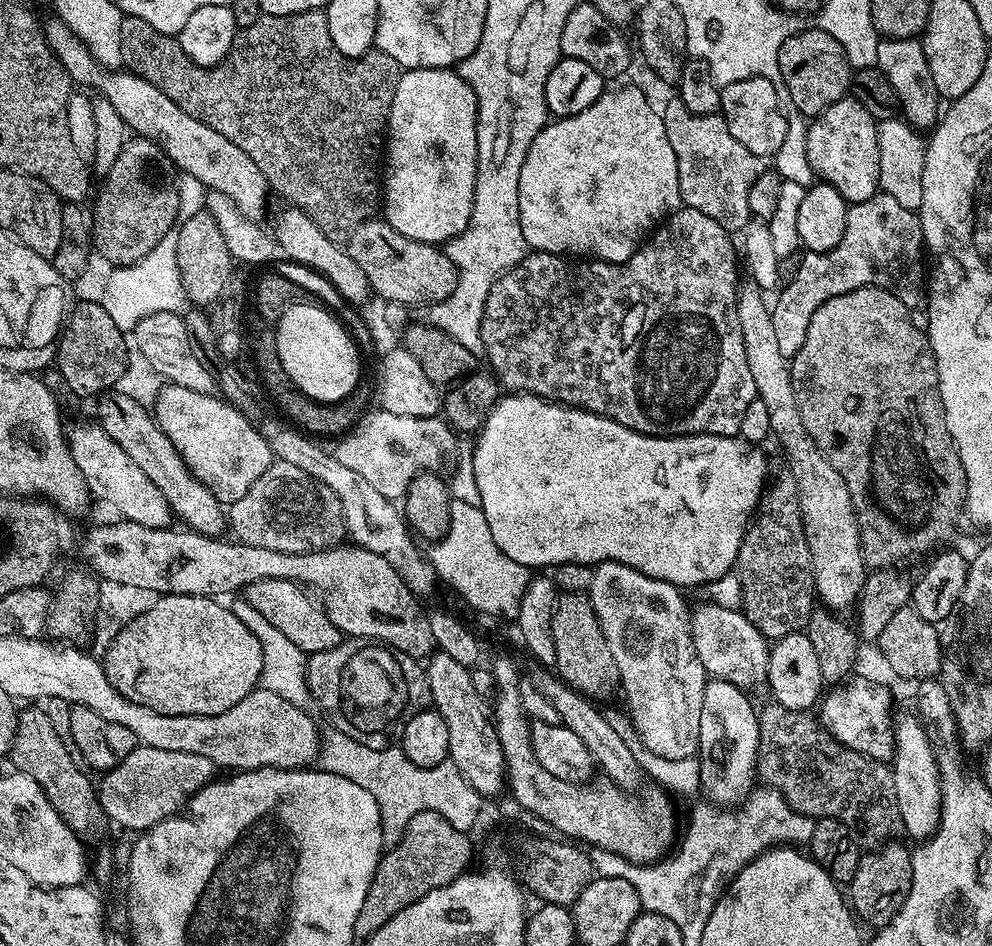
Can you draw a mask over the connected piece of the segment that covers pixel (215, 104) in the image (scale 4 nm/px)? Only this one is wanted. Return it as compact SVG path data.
M323 11L299 12L289 16L261 15L260 20L254 22L254 26L246 26L237 31L224 61L215 64L212 68L203 68L201 64L195 64L186 54L186 50L182 50L176 36L167 36L154 30L154 26L150 26L150 22L142 22L142 18L124 16L121 22L121 58L123 67L127 71L141 76L151 85L158 87L163 94L166 94L166 97L170 98L175 105L180 106L192 118L204 122L206 126L213 127L223 137L234 142L239 149L244 150L265 175L269 189L275 195L277 192L278 195L285 196L291 207L301 208L316 223L318 230L322 230L322 234L326 234L326 238L337 242L347 241L348 235L361 222L369 219L375 213L372 212L375 208L377 211L378 201L382 196L382 149L386 144L388 115L390 106L394 102L394 90L398 90L402 69L398 62L394 62L394 58L390 58L390 54L379 50L373 50L361 56L342 54L342 50L338 50L338 46L334 46L334 38L330 38L328 18Z

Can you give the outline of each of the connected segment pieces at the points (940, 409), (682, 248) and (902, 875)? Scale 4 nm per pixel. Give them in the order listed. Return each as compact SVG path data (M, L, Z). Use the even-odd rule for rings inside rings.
M859 288L850 290L846 294L838 294L822 302L818 310L814 310L814 318L810 318L810 327L806 330L806 342L802 342L802 350L798 350L798 354L791 356L790 363L794 394L798 398L798 414L802 414L802 424L806 426L806 434L810 434L812 441L822 450L830 466L834 466L834 470L842 474L852 495L856 520L860 523L860 549L864 555L865 565L872 570L896 570L904 566L900 564L914 559L915 556L927 557L933 550L939 549L943 545L940 543L955 530L956 523L962 520L964 499L968 497L966 474L962 470L958 450L946 426L944 403L938 386L936 355L928 341L927 331L914 326L907 306L885 288Z
M681 206L649 235L629 260L621 264L591 258L569 258L554 252L529 251L513 268L501 272L500 277L490 286L490 294L486 294L480 315L480 337L487 365L497 381L503 387L504 384L508 387L505 389L509 393L541 396L544 400L597 412L599 416L609 416L614 422L647 436L693 436L696 432L739 436L746 406L750 406L757 395L754 378L746 362L746 346L736 309L736 289L742 280L742 275L736 269L738 248L732 245L728 236L731 236L729 229L714 222L714 218L702 214L702 210Z
M889 842L861 855L858 870L854 870L854 878L847 885L846 896L853 913L863 923L865 920L871 926L883 926L890 923L894 914L898 914L898 910L906 902L911 881L912 852L904 849L900 842Z

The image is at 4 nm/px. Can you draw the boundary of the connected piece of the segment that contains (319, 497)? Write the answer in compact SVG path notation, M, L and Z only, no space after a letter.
M276 460L230 505L226 512L230 532L237 541L266 550L312 552L345 539L342 502L330 487L288 462Z

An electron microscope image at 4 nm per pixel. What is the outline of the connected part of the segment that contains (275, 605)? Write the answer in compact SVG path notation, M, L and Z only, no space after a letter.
M268 577L245 585L242 595L246 602L250 602L250 606L254 606L254 610L258 610L258 614L262 614L262 618L266 618L266 622L270 622L270 626L274 626L274 630L286 634L286 638L290 638L290 642L294 642L294 646L298 646L305 654L338 646L342 639L338 626L334 626L323 607L303 591L308 593L293 580Z

